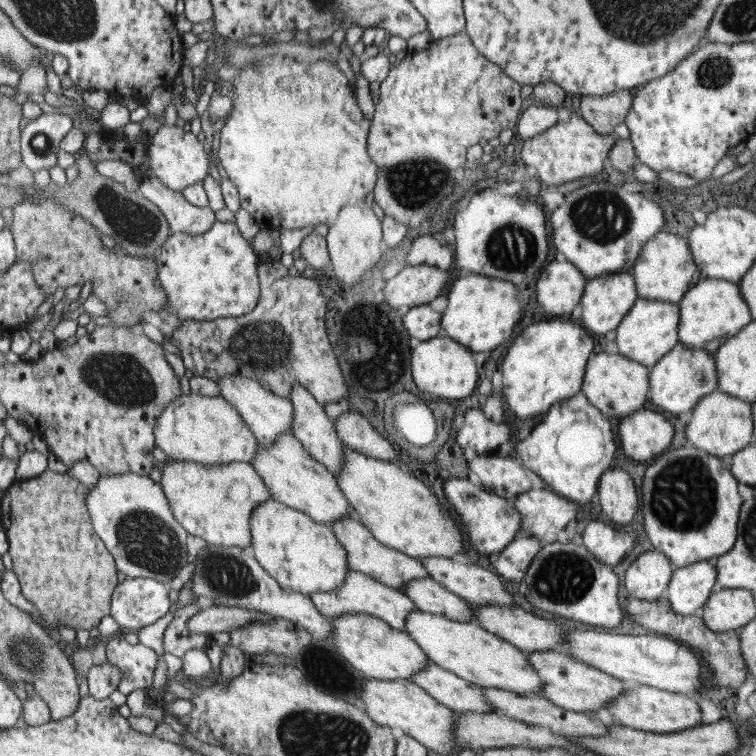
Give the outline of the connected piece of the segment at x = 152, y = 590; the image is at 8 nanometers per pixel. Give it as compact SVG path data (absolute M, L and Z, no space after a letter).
M127 577L111 598L111 615L124 632L154 624L170 607L168 588L154 579Z

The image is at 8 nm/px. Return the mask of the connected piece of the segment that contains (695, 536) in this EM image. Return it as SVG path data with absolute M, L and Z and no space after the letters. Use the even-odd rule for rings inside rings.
M684 445L648 466L640 490L644 492L646 536L652 548L664 553L677 569L700 560L713 562L734 546L743 498L738 480L722 469L720 458ZM706 472L712 472L712 478Z

